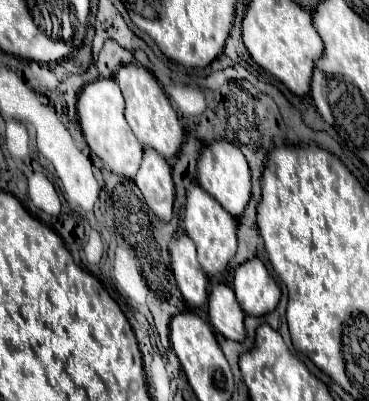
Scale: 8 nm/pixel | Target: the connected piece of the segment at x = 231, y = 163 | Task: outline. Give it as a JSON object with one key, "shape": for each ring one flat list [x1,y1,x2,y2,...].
{"shape":[[214,141,202,149,202,155,198,159,198,183,200,187,210,193,232,217,240,217,248,205,248,199,252,195,252,181,250,181,250,167,246,163,246,157,242,151,228,143,228,141]]}

